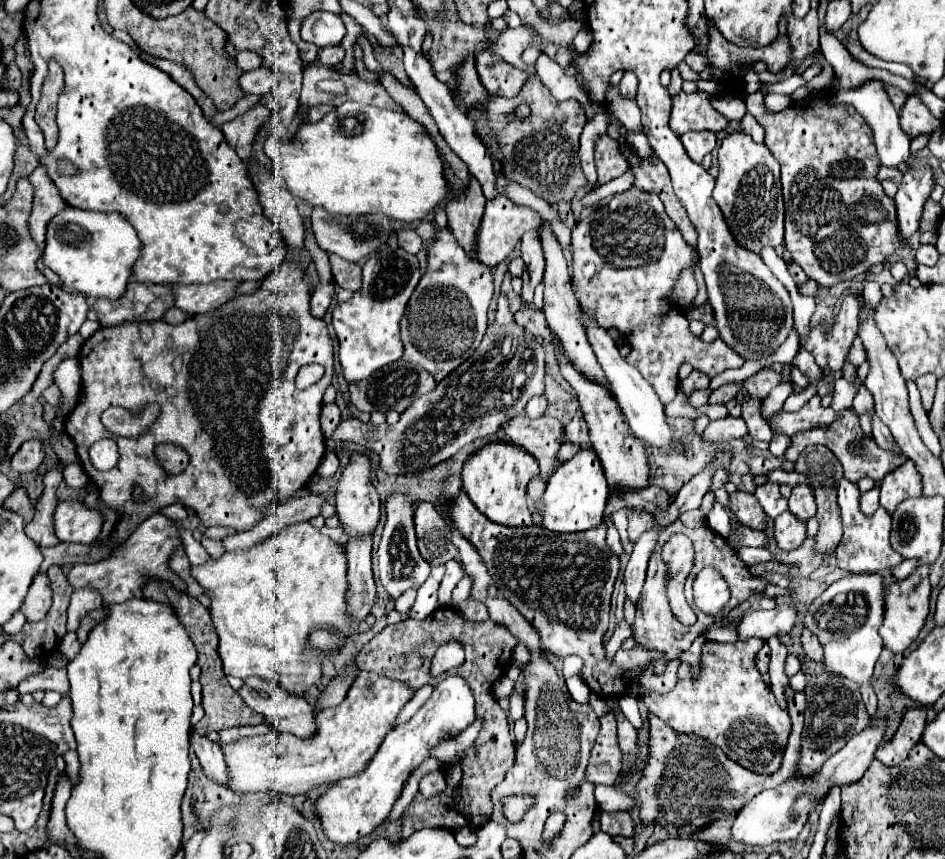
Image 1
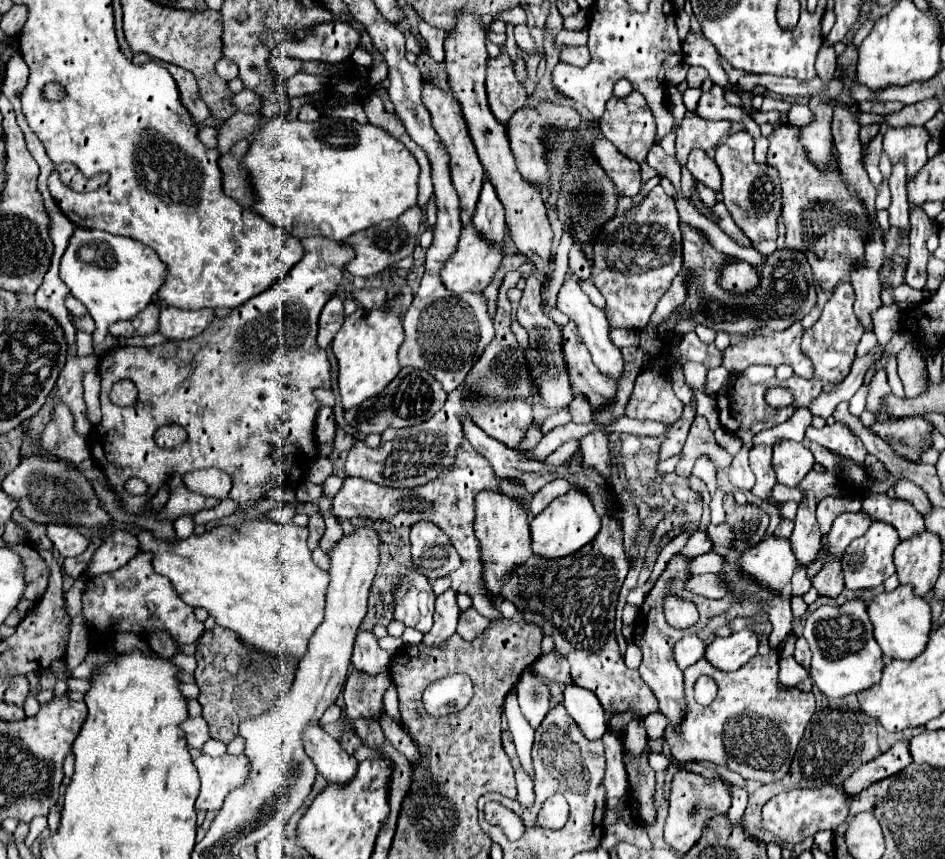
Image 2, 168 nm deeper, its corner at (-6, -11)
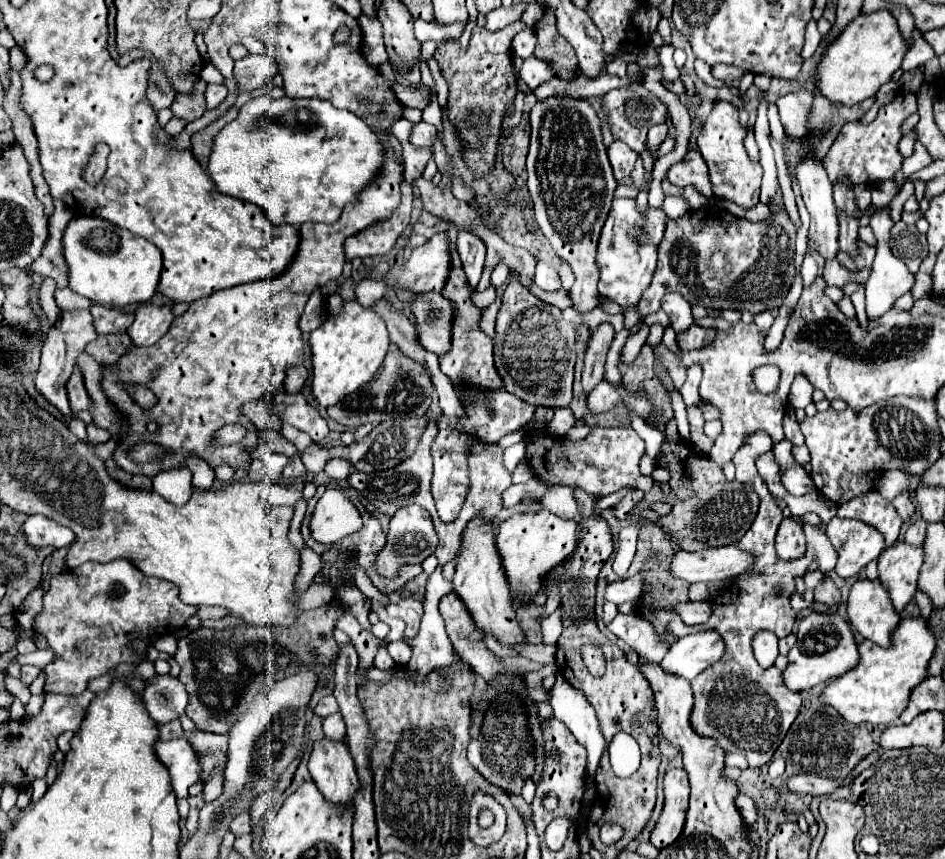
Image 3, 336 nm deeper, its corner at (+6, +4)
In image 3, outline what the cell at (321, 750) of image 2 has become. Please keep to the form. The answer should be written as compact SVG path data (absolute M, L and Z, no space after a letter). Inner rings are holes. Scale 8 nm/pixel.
M327 737L315 741L309 757L309 773L329 801L341 805L353 803L359 779L345 741L331 741Z

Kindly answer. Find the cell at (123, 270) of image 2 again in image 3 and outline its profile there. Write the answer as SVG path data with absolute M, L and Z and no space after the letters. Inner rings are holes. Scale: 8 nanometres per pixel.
M73 217L63 233L63 257L69 267L69 289L93 303L123 308L131 303L149 301L157 289L161 273L161 251L143 237L137 237L99 217Z

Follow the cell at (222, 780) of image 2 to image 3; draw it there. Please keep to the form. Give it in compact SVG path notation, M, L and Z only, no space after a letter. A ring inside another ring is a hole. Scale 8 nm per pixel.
M185 739L159 741L155 745L159 761L171 773L171 787L177 797L187 797L187 789L203 781L203 767L197 759L193 745Z

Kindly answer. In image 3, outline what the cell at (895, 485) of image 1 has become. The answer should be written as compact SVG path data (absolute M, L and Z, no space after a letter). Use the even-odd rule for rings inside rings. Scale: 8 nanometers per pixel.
M869 491L847 503L841 503L837 517L859 519L877 527L885 535L885 545L893 545L897 541L903 525L895 507L889 501L885 501L877 491Z

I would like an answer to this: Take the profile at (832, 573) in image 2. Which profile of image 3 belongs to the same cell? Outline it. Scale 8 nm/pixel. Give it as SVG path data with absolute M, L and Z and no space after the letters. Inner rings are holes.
M825 575L819 581L819 585L813 589L813 593L815 593L817 601L827 603L827 605L839 605L839 601L841 601L841 593L839 593L835 581L829 575Z

